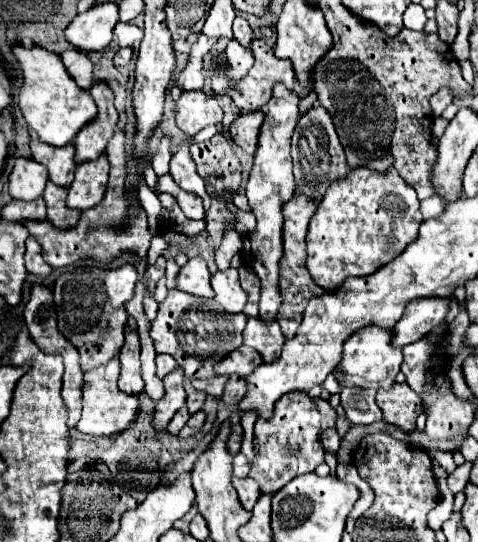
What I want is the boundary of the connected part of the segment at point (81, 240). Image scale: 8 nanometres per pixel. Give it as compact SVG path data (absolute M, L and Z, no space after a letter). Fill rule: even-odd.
M116 132L106 148L106 156L110 162L110 180L108 180L104 200L98 206L84 210L76 228L68 228L68 232L60 232L60 228L52 228L52 224L48 224L48 220L28 220L28 224L24 224L28 228L28 232L42 244L44 260L52 268L68 266L84 256L94 256L102 262L118 256L120 252L134 252L138 256L146 256L146 252L150 248L150 240L152 240L152 236L148 232L146 212L142 210L142 206L138 206L138 212L128 212L128 204L124 202L126 154L128 154L128 148L124 142L124 132ZM124 230L126 230L126 236L124 236Z

